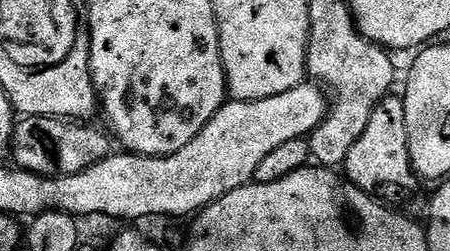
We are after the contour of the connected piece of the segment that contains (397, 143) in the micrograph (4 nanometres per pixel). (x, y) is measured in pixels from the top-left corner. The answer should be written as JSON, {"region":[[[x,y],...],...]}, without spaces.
{"region":[[[388,96],[375,105],[365,133],[349,152],[345,163],[345,177],[359,190],[392,203],[411,202],[418,196],[421,179],[411,167],[409,132],[405,124],[405,104],[402,97]]]}

